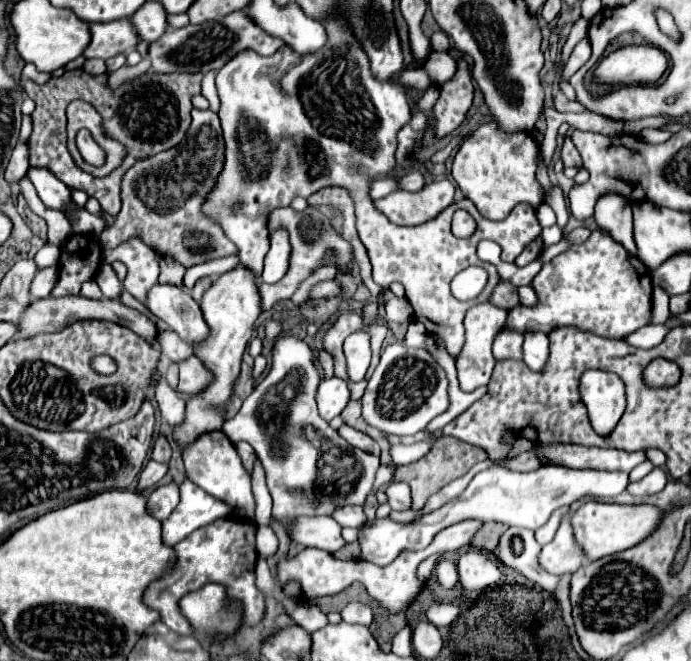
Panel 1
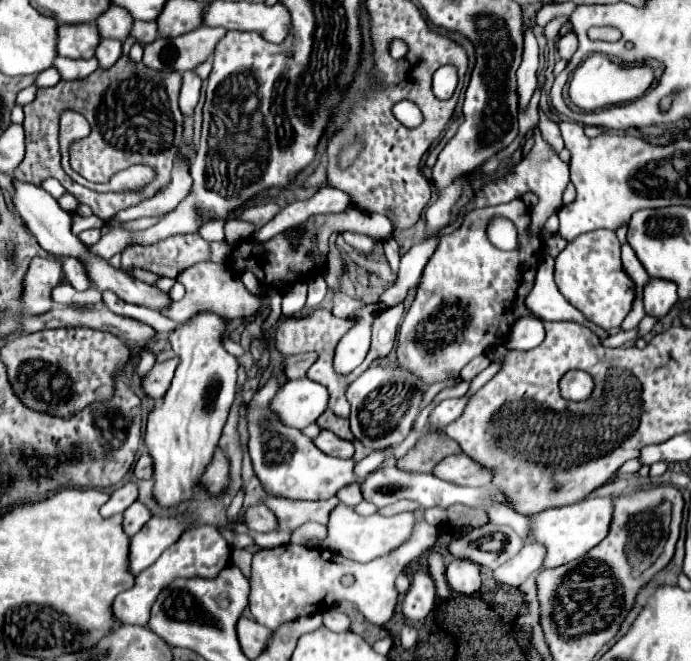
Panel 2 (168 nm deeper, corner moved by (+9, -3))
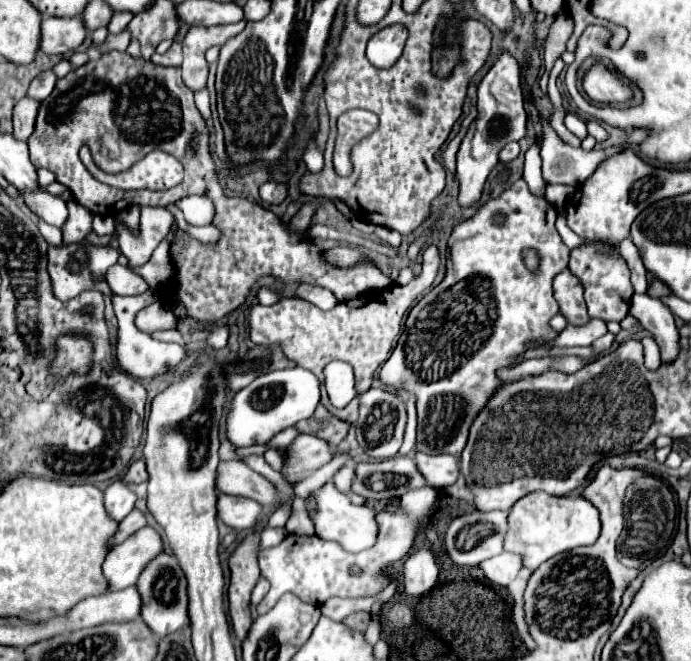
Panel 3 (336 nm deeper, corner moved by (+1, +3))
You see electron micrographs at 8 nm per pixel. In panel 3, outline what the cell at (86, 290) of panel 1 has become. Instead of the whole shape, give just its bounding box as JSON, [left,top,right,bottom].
[38,223,66,247]

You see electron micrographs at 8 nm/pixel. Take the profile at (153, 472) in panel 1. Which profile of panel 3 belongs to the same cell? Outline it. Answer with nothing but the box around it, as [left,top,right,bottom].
[104,479,136,521]

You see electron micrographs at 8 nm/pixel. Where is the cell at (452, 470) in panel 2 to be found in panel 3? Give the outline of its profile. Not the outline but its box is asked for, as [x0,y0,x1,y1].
[416,453,460,489]

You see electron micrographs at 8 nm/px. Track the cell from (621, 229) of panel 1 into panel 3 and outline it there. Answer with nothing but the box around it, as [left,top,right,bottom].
[648,275,672,297]

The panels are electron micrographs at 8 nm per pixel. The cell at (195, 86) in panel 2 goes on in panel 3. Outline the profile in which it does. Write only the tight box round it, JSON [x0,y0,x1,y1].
[182,21,246,89]

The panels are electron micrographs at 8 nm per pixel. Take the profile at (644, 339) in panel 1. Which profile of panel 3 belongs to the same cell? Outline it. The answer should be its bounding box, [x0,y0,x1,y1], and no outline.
[641,337,661,371]

